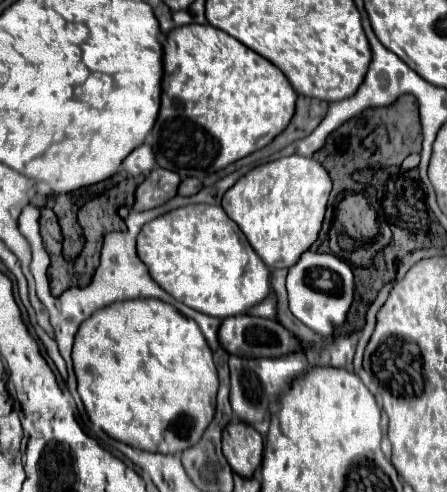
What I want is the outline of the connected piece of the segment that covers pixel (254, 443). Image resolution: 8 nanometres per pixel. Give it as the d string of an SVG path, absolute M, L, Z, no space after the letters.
M230 422L222 430L222 452L236 474L252 476L260 466L262 450L264 440L254 426L244 422Z

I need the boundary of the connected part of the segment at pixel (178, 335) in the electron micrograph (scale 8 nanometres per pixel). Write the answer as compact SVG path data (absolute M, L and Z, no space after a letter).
M138 298L114 302L96 310L88 320L84 320L84 324L80 324L74 336L72 362L78 380L78 394L92 424L132 448L160 454L180 454L202 438L214 416L218 374L212 350L208 348L198 324L192 318L182 316L166 302Z

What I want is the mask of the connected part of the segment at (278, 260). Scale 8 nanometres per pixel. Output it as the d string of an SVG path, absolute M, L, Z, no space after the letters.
M294 154L288 158L260 164L256 168L252 168L248 174L244 174L224 194L222 208L238 224L238 228L248 238L250 246L256 250L256 254L262 258L262 262L268 268L272 268L272 270L290 268L292 264L296 264L296 260L302 256L302 252L306 252L318 238L330 190L332 190L332 182L330 182L328 172L322 168L322 164L316 162L314 158L304 158L304 156Z

